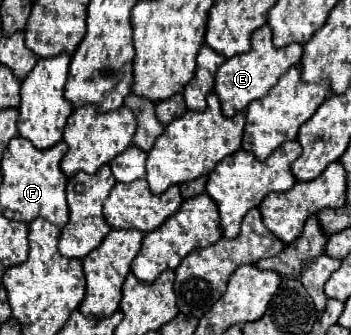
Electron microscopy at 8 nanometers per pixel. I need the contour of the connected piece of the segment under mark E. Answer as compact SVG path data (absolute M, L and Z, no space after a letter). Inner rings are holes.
M263 25L261 29L257 29L253 33L251 49L247 53L241 53L241 55L227 59L221 65L221 69L217 69L215 93L221 101L221 109L223 109L225 117L231 117L231 115L243 111L251 101L265 97L271 91L271 87L281 79L281 75L285 75L289 71L289 67L293 67L295 63L301 61L303 45L291 43L291 45L279 49L273 45L271 37L273 37L273 33L269 31L267 25Z

